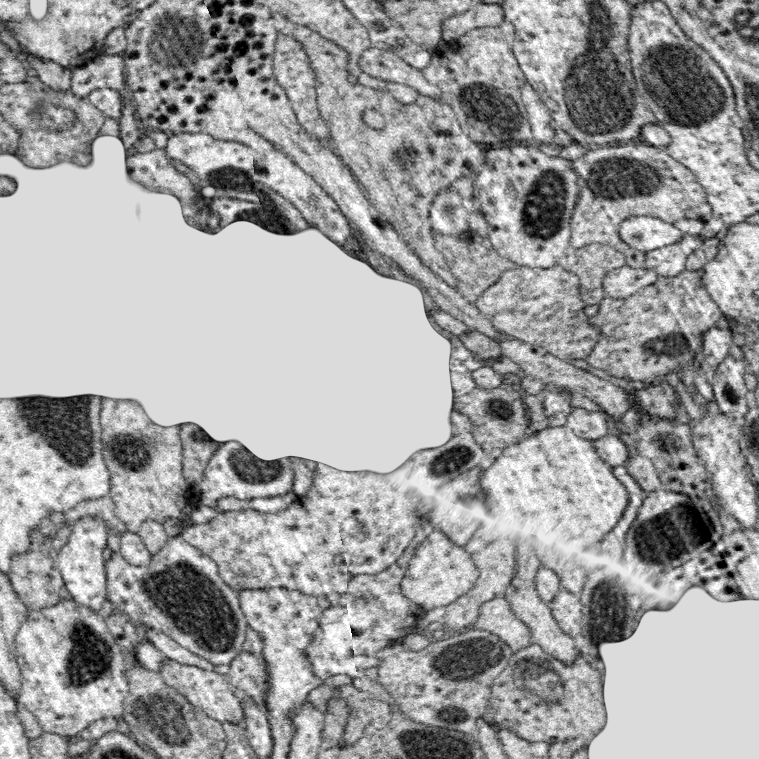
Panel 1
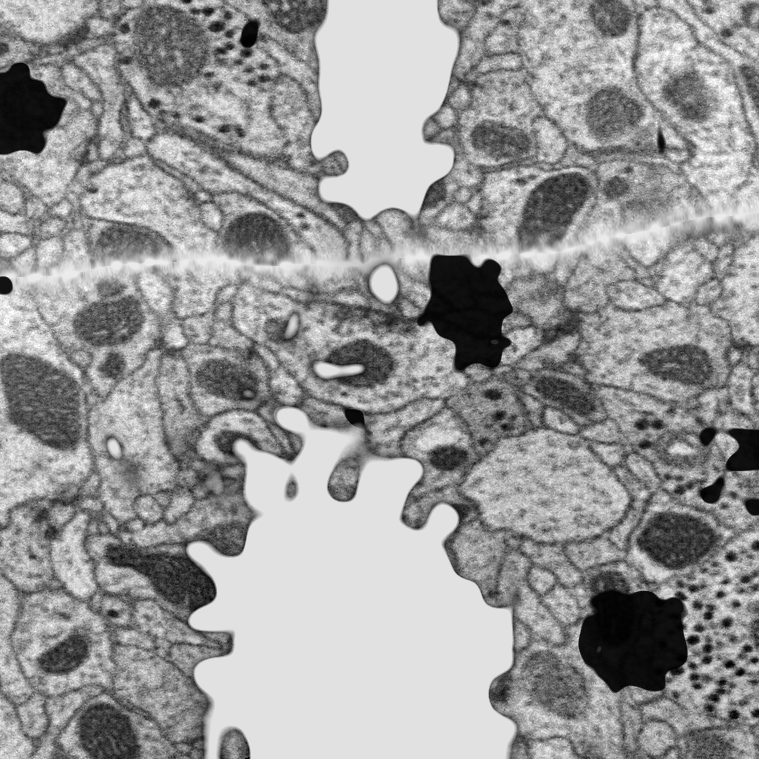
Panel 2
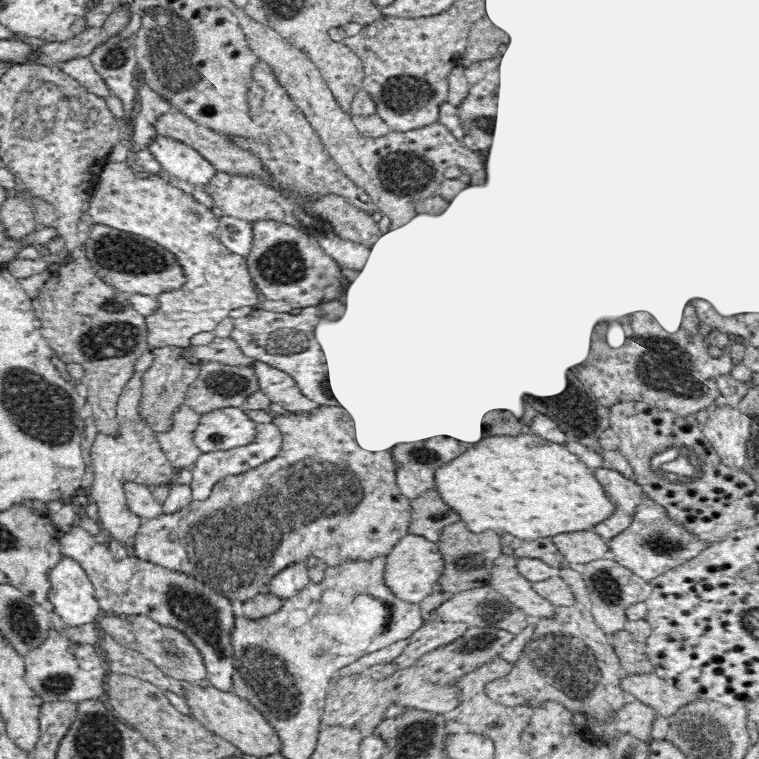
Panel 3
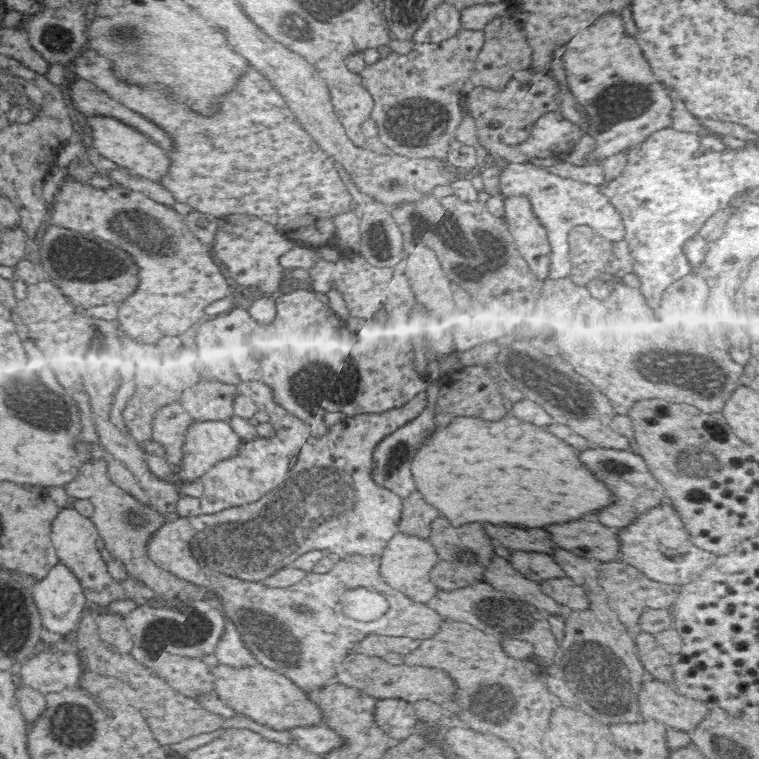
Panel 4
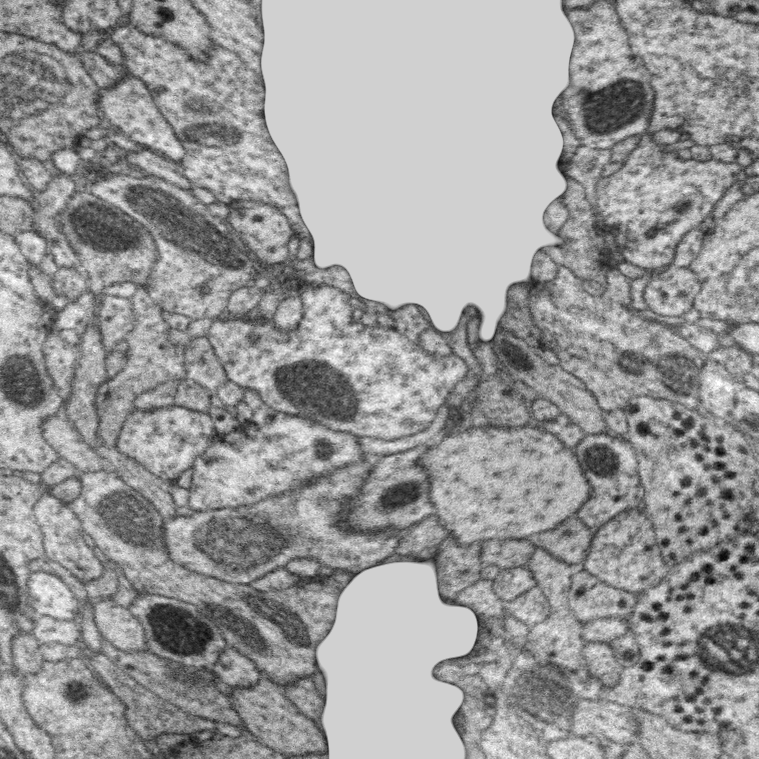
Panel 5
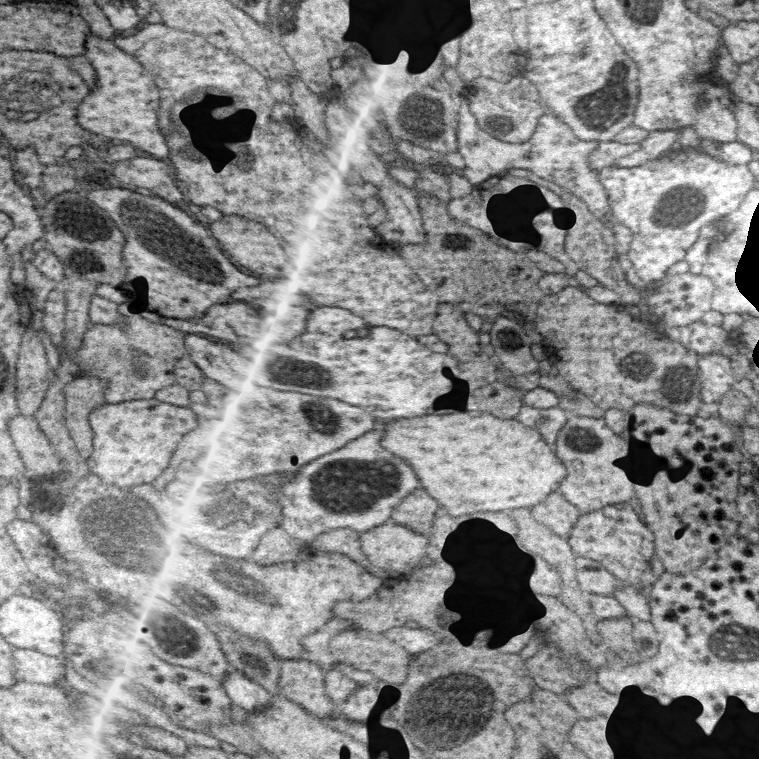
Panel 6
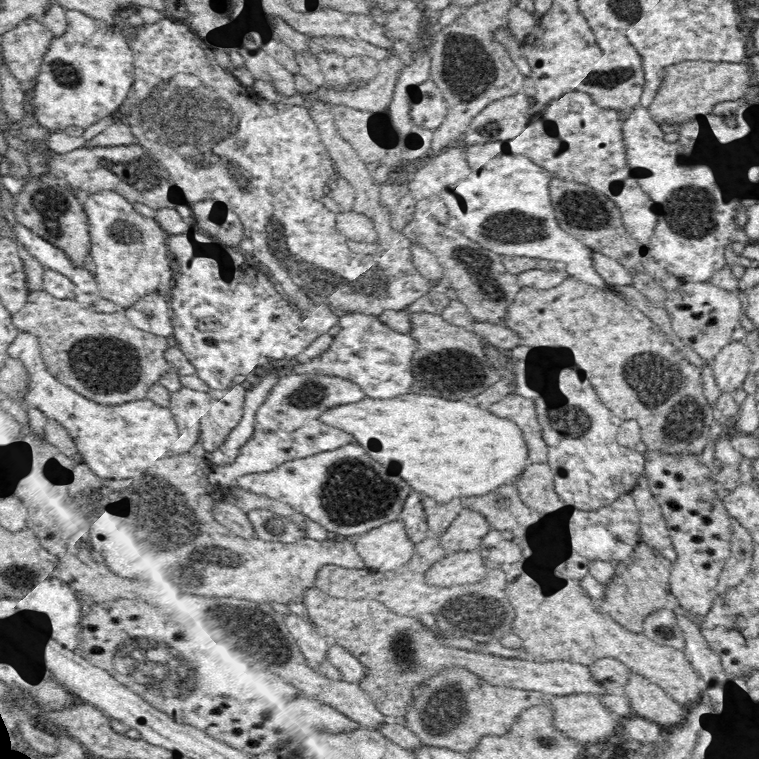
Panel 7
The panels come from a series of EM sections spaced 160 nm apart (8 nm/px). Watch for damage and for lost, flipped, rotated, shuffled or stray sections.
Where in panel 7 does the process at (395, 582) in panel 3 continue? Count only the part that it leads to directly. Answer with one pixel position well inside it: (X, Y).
(386, 548)

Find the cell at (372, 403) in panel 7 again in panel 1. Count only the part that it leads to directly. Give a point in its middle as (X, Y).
(554, 485)

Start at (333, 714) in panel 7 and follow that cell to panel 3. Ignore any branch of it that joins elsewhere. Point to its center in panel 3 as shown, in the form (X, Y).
(122, 586)

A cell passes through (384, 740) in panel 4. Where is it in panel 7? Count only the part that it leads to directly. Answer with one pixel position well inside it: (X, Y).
(315, 645)

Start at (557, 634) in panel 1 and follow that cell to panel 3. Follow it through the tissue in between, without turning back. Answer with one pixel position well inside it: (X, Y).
(515, 588)

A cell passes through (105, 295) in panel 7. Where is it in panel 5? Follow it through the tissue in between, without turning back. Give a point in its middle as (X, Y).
(198, 267)

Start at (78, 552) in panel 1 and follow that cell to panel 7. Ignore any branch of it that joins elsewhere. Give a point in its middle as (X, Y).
(49, 604)

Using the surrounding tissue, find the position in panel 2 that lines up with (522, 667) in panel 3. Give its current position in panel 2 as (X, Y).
(515, 690)

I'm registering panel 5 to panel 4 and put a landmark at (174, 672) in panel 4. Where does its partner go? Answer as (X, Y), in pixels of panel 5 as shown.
(170, 672)

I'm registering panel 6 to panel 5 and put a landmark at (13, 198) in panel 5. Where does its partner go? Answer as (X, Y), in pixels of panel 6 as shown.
(4, 202)

